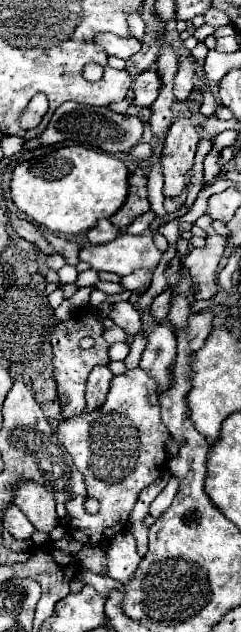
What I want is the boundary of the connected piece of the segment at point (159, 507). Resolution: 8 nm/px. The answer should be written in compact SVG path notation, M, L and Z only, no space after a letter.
M172 477L172 479L168 481L168 485L164 487L164 491L152 501L152 505L150 505L150 515L160 517L160 515L172 505L172 499L174 499L174 495L176 495L178 485L180 485L180 481L178 481L176 477Z

